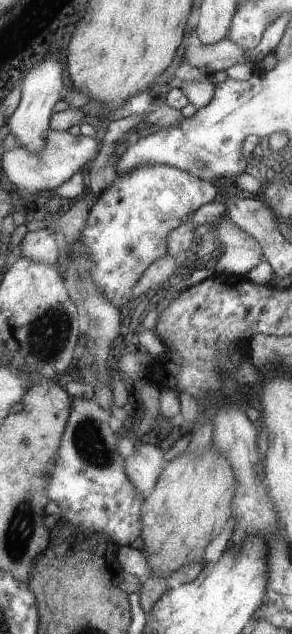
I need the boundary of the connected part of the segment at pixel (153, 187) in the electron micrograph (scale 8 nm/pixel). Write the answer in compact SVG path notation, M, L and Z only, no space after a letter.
M143 165L125 177L117 176L113 185L105 189L88 212L87 221L82 231L81 240L94 258L92 277L101 287L112 305L121 309L134 299L135 286L147 269L165 257L168 252L166 238L181 223L187 222L196 211L218 199L219 193L213 181L195 178L182 170L163 165Z

